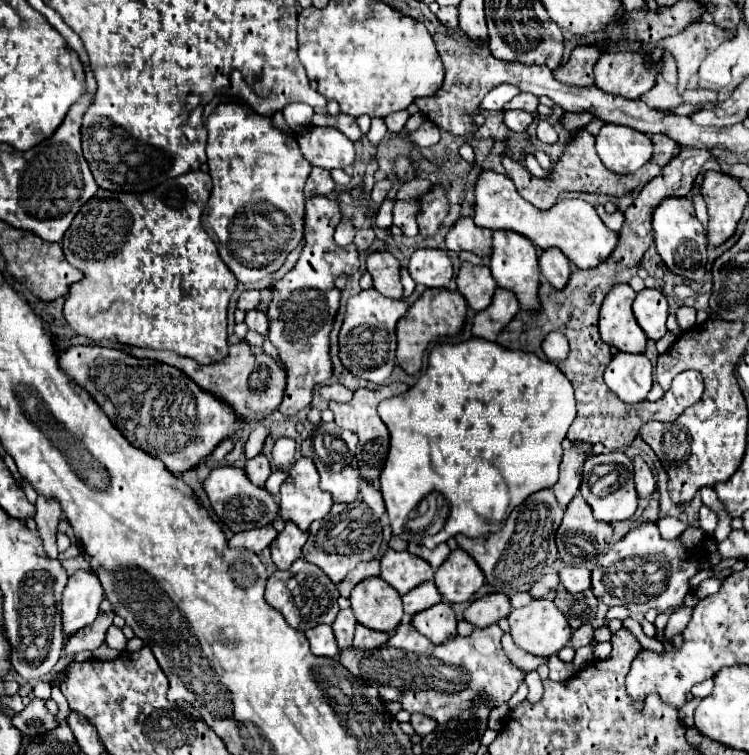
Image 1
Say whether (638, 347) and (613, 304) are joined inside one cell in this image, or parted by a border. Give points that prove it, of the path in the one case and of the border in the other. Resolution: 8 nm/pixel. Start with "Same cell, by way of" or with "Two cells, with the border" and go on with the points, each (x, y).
Same cell, by way of (629, 339)

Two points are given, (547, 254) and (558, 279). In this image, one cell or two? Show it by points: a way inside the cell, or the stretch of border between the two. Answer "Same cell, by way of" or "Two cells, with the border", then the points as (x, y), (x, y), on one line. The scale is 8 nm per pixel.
Same cell, by way of (556, 279)

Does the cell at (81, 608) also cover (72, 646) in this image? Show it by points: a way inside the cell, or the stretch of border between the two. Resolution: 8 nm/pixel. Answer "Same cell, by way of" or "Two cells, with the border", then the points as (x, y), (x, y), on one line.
Two cells, with the border (65, 636), (72, 636), (75, 632), (79, 632), (80, 629), (92, 625), (101, 612)

